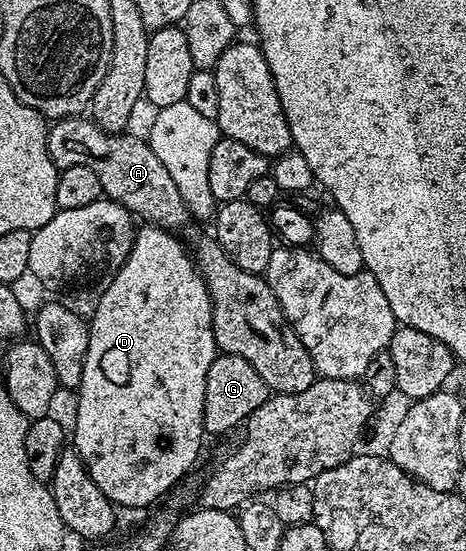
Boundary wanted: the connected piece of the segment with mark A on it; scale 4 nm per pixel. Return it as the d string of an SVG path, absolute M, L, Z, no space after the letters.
M77 115L56 119L48 127L47 149L56 168L89 166L89 170L96 172L106 199L116 200L136 217L144 216L148 225L181 234L193 253L195 267L207 281L215 347L220 353L245 358L245 362L261 374L272 393L297 394L313 386L317 378L313 358L309 358L294 328L281 322L283 311L276 305L275 295L266 279L258 272L241 270L241 266L226 256L214 235L207 233L206 236L199 228L187 228L193 224L191 211L185 206L169 170L161 166L146 139L107 132L94 120Z

